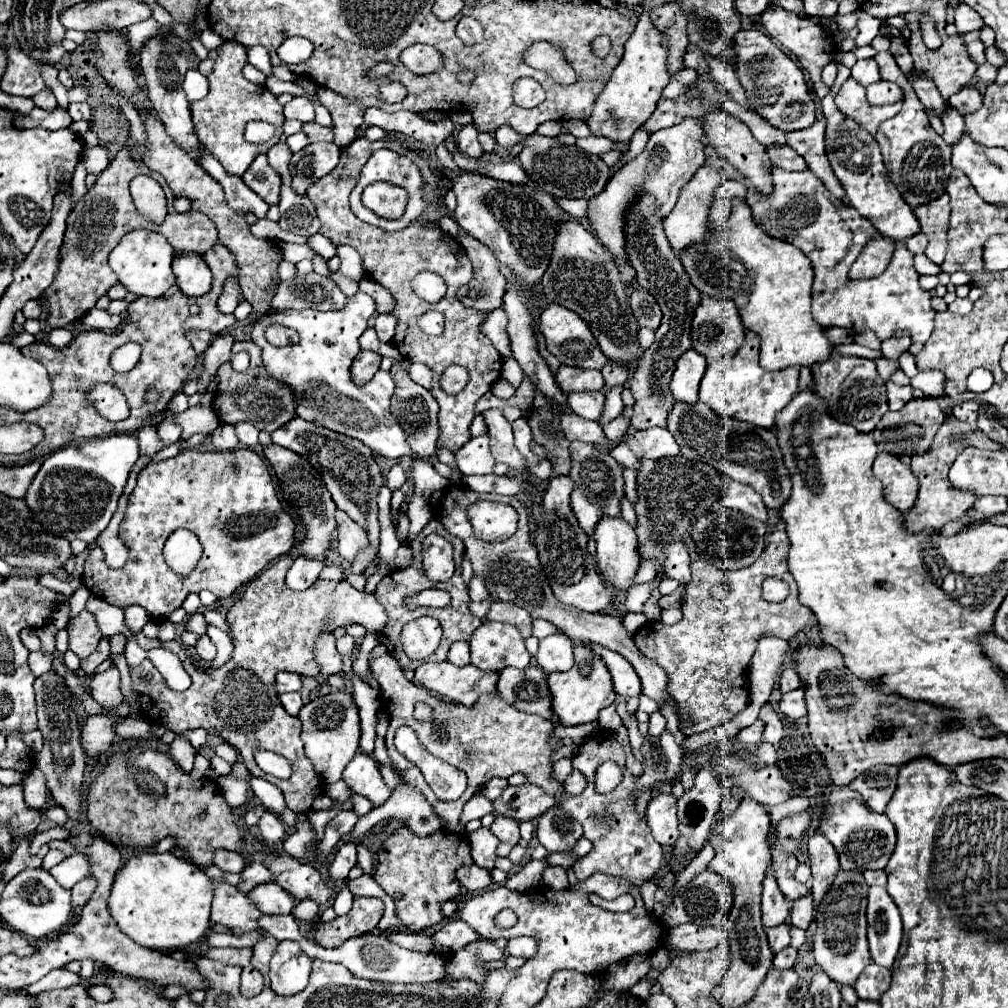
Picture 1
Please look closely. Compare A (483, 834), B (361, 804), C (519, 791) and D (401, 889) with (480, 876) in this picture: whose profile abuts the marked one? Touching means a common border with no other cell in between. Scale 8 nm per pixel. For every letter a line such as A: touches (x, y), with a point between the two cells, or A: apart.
A: touches (482, 866)
B: apart
C: apart
D: touches (457, 877)

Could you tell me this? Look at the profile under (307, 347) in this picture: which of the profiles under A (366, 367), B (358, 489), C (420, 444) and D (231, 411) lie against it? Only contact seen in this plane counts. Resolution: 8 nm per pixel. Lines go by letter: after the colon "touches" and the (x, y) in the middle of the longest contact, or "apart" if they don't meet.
A: touches (351, 373)
B: touches (337, 432)
C: touches (395, 419)
D: touches (273, 377)

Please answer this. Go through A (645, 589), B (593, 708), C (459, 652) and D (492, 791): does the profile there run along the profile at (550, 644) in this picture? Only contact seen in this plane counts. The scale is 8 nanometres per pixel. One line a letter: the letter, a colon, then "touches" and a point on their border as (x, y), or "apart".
A: apart
B: touches (573, 662)
C: apart
D: apart

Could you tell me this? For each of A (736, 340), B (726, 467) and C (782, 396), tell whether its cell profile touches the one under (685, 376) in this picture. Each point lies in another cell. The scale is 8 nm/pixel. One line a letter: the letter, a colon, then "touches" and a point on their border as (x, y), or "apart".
A: touches (699, 353)
B: touches (687, 403)
C: touches (700, 381)

